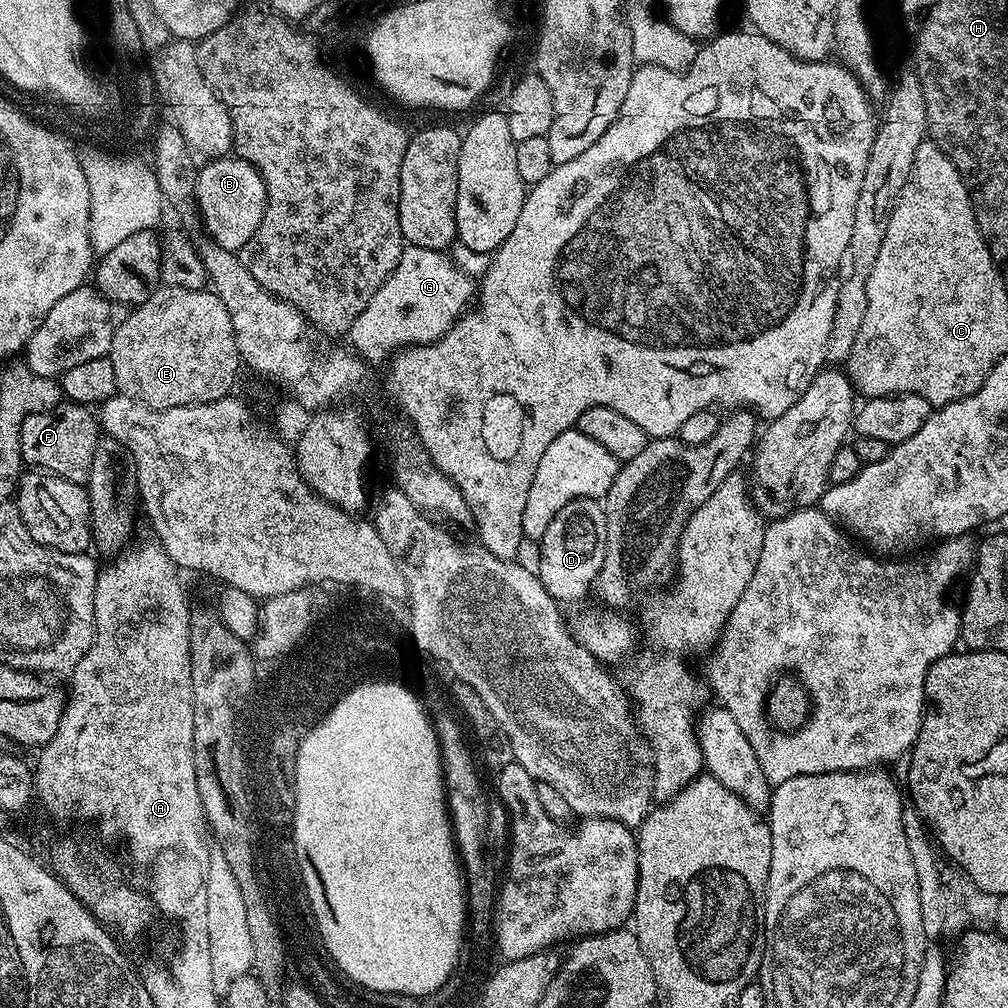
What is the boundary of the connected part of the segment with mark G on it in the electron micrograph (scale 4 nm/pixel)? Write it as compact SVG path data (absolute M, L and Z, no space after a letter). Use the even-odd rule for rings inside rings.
M405 245L394 273L370 298L354 320L347 339L353 351L367 363L385 363L394 351L413 344L440 340L463 316L475 297L475 281L439 249Z

